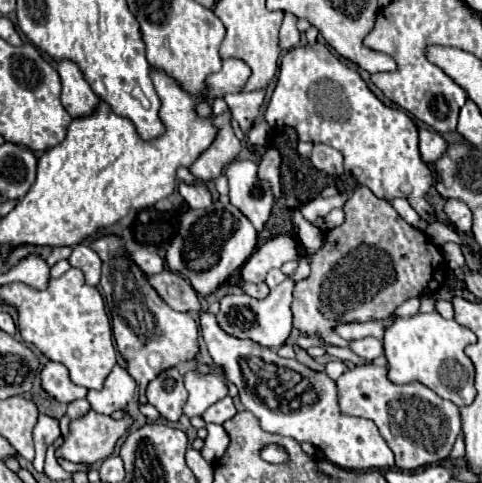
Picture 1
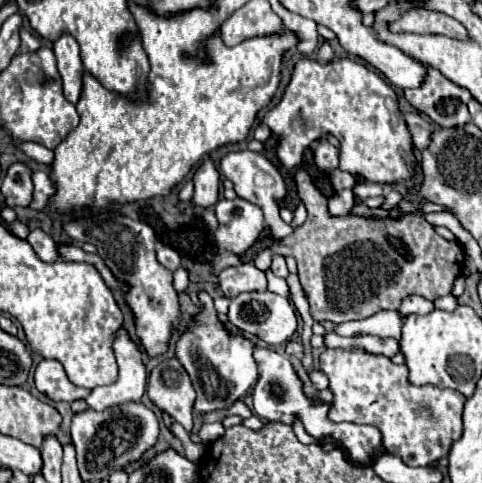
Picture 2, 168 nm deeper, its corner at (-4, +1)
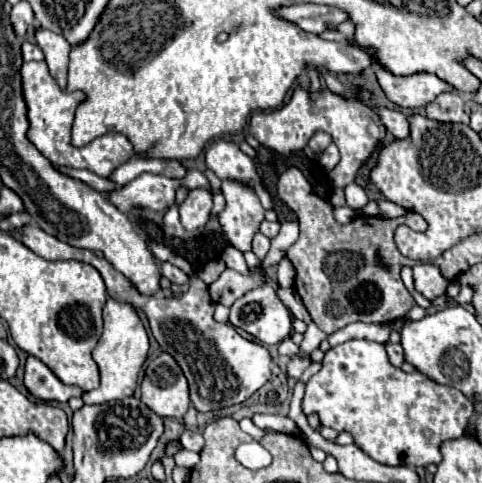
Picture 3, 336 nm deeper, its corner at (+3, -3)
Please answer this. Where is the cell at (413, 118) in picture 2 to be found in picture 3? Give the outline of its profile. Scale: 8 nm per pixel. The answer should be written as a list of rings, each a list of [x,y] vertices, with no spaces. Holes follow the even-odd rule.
[[[378,108],[378,114],[380,114],[388,134],[392,134],[392,138],[406,140],[410,136],[410,122],[402,112],[388,110],[388,108]]]

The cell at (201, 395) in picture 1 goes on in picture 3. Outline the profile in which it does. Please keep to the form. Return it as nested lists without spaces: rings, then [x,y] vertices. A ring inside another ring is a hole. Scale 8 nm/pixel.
[[[26,224],[20,230],[12,232],[14,236],[18,234],[20,240],[38,256],[46,260],[78,260],[78,262],[88,262],[94,266],[108,290],[108,296],[130,304],[132,308],[140,308],[150,324],[152,336],[156,342],[162,346],[164,352],[168,352],[178,366],[182,368],[188,386],[190,386],[190,400],[198,412],[216,412],[226,406],[234,406],[250,398],[258,388],[262,388],[268,378],[270,378],[270,368],[272,368],[272,358],[268,350],[262,344],[256,344],[252,340],[242,338],[232,324],[220,324],[212,318],[212,300],[208,294],[208,286],[204,280],[196,274],[190,276],[190,290],[182,294],[180,298],[164,298],[164,296],[144,296],[140,294],[134,284],[122,276],[118,270],[112,268],[112,264],[104,258],[98,258],[90,250],[74,248],[38,226]]]

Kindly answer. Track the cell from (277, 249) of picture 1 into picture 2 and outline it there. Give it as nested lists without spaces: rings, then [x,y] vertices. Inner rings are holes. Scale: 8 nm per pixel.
[[[299,168],[295,174],[295,188],[297,194],[307,208],[307,220],[301,228],[295,228],[291,236],[281,240],[277,246],[265,248],[257,258],[255,266],[261,270],[271,267],[275,254],[293,256],[297,260],[299,280],[309,298],[311,314],[317,322],[329,320],[333,324],[349,322],[349,320],[363,320],[381,310],[397,310],[401,300],[407,296],[423,296],[427,300],[437,300],[451,292],[453,280],[461,274],[465,252],[457,240],[441,238],[433,226],[423,216],[403,216],[403,218],[363,218],[363,216],[331,216],[328,210],[328,201],[321,190],[313,184],[311,176]]]

